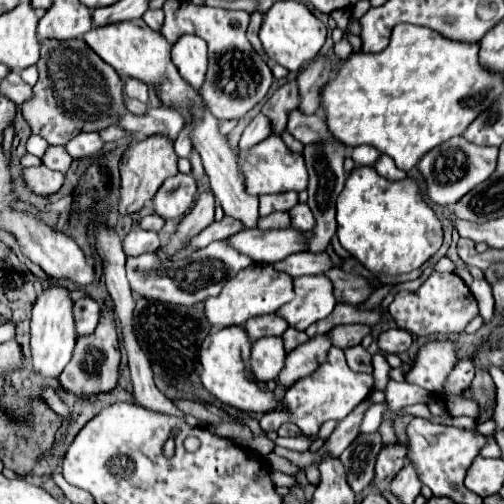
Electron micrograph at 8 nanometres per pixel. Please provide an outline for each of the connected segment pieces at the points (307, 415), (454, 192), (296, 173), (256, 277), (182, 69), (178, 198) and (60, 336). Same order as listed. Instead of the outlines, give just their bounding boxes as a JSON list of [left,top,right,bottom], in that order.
[[260,348,370,436],[418,136,498,206],[240,136,308,196],[204,264,294,328],[174,36,208,90],[152,174,196,220],[30,284,76,378]]

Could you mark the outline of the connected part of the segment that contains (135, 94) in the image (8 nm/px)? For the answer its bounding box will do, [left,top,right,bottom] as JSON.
[124,80,148,102]

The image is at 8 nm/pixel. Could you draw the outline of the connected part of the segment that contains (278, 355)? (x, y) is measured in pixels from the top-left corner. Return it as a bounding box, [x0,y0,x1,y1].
[250,336,286,382]

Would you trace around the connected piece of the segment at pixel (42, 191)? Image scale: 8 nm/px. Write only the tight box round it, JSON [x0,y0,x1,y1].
[22,166,64,196]

